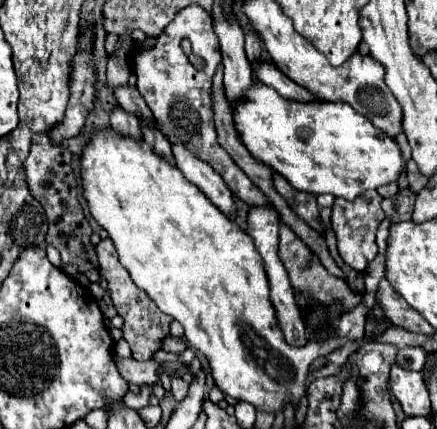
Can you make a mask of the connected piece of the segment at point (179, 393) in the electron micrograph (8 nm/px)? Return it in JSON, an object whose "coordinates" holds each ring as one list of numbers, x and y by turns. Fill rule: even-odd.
{"coordinates":[[172,377,172,395,176,401,182,401,188,393,188,383,182,377]]}

